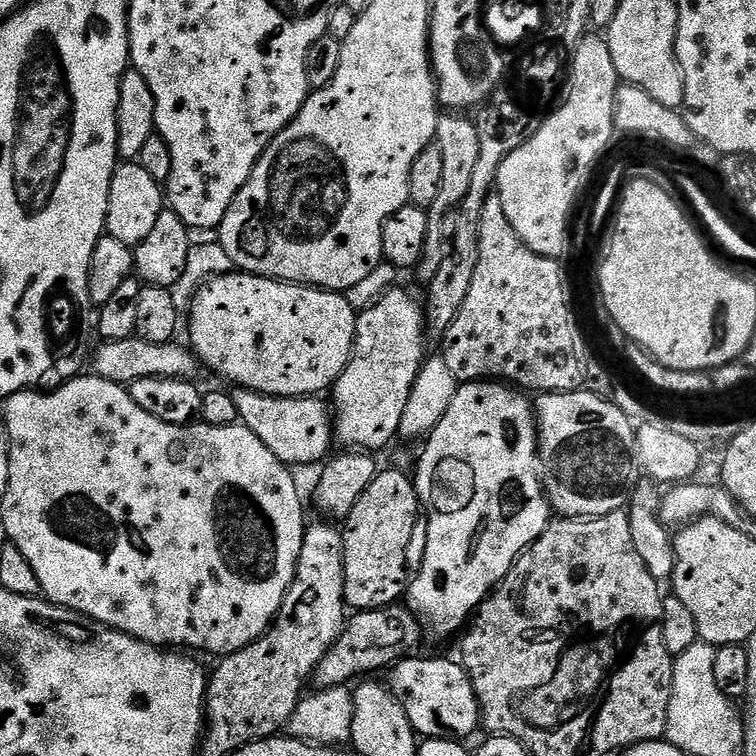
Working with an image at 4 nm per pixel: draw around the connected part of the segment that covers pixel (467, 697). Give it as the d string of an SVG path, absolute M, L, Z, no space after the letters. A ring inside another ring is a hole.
M416 654L405 655L403 658L397 659L395 663L393 663L393 664L396 663L397 664L393 666L392 673L390 673L388 677L386 677L386 683L388 687L392 689L394 695L396 695L400 699L404 709L407 710L408 717L410 718L410 722L412 723L413 728L416 729L417 733L419 733L419 735L424 738L440 738L440 737L465 738L464 736L470 735L471 732L474 731L476 727L479 729L482 724L482 717L480 715L480 702L476 697L476 690L472 685L472 679L471 677L468 676L468 671L467 669L464 668L463 663L456 661L455 664L454 661L443 660L443 658L440 656L424 657L424 656L412 656L412 655L416 655Z

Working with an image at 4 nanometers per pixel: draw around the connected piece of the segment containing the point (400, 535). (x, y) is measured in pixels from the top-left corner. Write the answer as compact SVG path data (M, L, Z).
M392 466L389 472L377 471L374 482L358 498L354 510L342 528L344 538L344 603L352 610L387 608L405 595L408 572L408 547L416 532L416 519L422 516L422 505L416 495L413 477L399 467Z

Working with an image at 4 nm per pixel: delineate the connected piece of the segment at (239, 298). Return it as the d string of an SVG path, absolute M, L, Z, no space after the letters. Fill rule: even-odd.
M239 270L231 274L213 276L197 292L190 307L186 312L186 328L188 324L188 336L192 339L191 351L197 361L204 364L212 372L217 372L224 380L229 380L236 388L249 388L255 392L261 392L267 396L320 396L327 393L335 384L337 378L346 370L346 366L352 357L352 347L356 345L356 318L357 309L350 306L347 295L330 292L322 288L313 288L306 284L290 284L282 280L269 280L267 276L254 276Z

